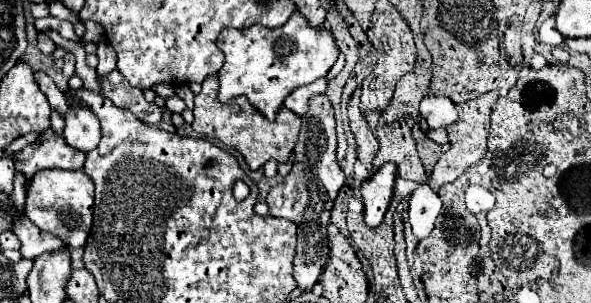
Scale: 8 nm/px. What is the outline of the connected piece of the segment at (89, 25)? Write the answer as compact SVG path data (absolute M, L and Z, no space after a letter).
M88 20L84 22L86 32L81 37L80 45L86 45L86 43L98 43L99 41L103 40L105 38L104 36L104 30L102 26L94 21Z

